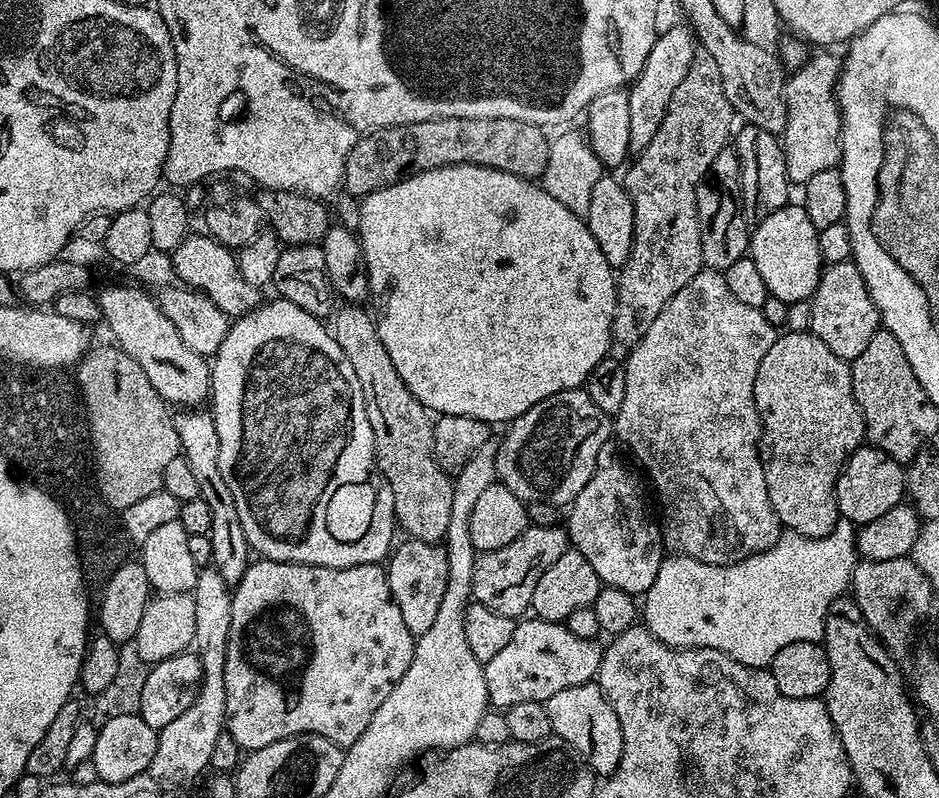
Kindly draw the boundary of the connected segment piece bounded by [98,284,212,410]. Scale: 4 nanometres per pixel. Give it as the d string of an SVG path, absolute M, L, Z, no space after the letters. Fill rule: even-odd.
M108 284L101 292L98 292L100 302L100 314L103 323L108 323L108 328L112 331L115 343L126 354L130 354L130 358L134 358L134 362L138 362L138 366L142 366L142 370L146 373L146 378L150 378L150 386L154 386L154 390L158 390L158 394L169 405L179 406L184 410L192 410L209 399L210 389L212 387L212 373L210 364L207 359L198 354L194 354L194 350L190 350L190 346L186 346L186 342L182 342L182 334L178 334L178 330L174 330L174 322L170 322L170 318L166 318L166 314L162 314L159 303L155 299L152 300L147 296L145 289L140 286L131 288L128 284Z

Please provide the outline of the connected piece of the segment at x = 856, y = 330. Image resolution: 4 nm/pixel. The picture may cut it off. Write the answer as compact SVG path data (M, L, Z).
M851 259L836 260L829 268L827 265L821 271L816 293L811 301L810 331L822 338L822 342L826 342L826 346L830 346L830 350L834 350L834 354L838 354L838 358L843 360L856 360L858 354L866 350L870 338L874 338L874 334L882 327L880 311L870 298L870 290L866 290L866 282L858 266Z

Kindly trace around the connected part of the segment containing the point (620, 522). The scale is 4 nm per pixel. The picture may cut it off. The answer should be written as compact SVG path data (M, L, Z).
M613 443L604 444L594 474L569 511L569 543L590 563L601 583L635 596L648 592L664 559L661 527L646 517L646 506L637 480L620 460Z

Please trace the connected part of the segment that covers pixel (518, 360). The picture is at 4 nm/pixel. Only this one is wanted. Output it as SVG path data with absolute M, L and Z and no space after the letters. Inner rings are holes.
M451 164L369 192L361 199L360 208L358 235L368 271L368 291L378 338L382 346L386 346L386 354L390 354L390 362L394 362L394 370L398 370L402 382L406 382L410 394L414 394L414 398L418 398L418 402L433 413L478 418L489 426L507 425L526 414L530 406L538 406L542 398L583 386L590 370L594 370L594 366L609 355L608 347L614 344L612 319L616 309L617 273L610 262L606 262L602 250L598 250L598 242L594 242L594 234L590 234L587 223L566 210L562 202L550 198L539 183L523 180L521 176L506 174L502 170L490 170L486 166Z

